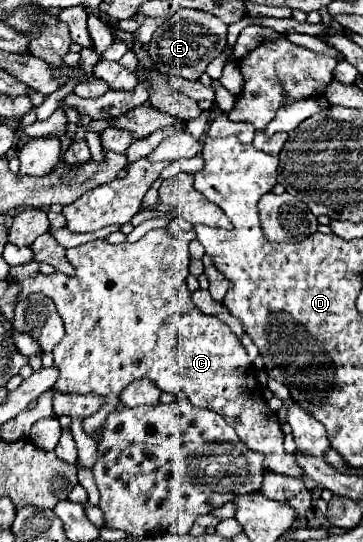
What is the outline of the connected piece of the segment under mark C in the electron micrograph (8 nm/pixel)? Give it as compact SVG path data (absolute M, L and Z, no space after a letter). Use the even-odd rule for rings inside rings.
M164 227L164 229L148 231L148 233L146 233L142 239L138 239L136 243L112 245L112 243L108 243L106 239L88 241L88 243L78 245L78 247L66 249L68 263L76 269L76 275L74 275L74 277L66 277L66 275L62 275L62 273L54 273L54 275L46 277L46 275L40 275L40 273L38 273L38 275L34 275L32 279L24 279L24 281L20 283L20 285L22 285L22 295L20 295L20 299L26 299L30 293L44 293L46 297L50 297L50 299L56 303L56 309L58 309L58 313L60 313L60 317L62 317L62 321L64 321L64 327L66 327L64 339L62 339L62 341L54 347L54 351L52 351L52 353L54 353L54 367L58 367L58 371L60 371L60 379L56 381L54 389L58 389L60 393L78 393L78 395L80 395L80 393L96 393L96 395L106 397L106 405L104 405L96 415L84 419L84 431L86 431L90 437L94 437L96 431L98 431L98 427L104 423L106 415L108 415L110 411L114 411L116 405L120 403L120 393L124 391L124 387L126 387L128 383L136 381L136 379L148 377L148 379L154 381L162 391L170 391L170 393L174 393L174 395L178 395L178 393L184 391L186 397L188 397L194 405L212 409L212 411L216 411L218 415L222 415L222 417L226 419L226 423L238 433L238 437L242 439L242 443L244 443L248 449L266 455L264 467L266 467L268 471L274 471L274 473L280 473L280 475L288 475L288 477L302 479L302 477L304 477L304 471L296 465L294 455L286 453L286 449L284 449L284 443L282 443L282 441L284 441L284 433L282 433L282 429L280 429L280 421L278 421L276 413L274 413L274 411L266 405L266 401L264 401L262 387L260 387L260 383L258 383L258 379L256 379L256 369L254 369L254 365L250 363L248 353L244 351L240 339L230 331L230 327L228 327L226 323L222 323L222 321L220 321L218 317L214 317L214 315L204 315L204 313L192 303L192 293L190 293L188 287L186 287L186 277L188 277L188 265L190 265L190 251L188 251L188 245L190 245L194 239L196 239L196 231L188 231L188 233L182 233L180 237L172 237L170 231Z

